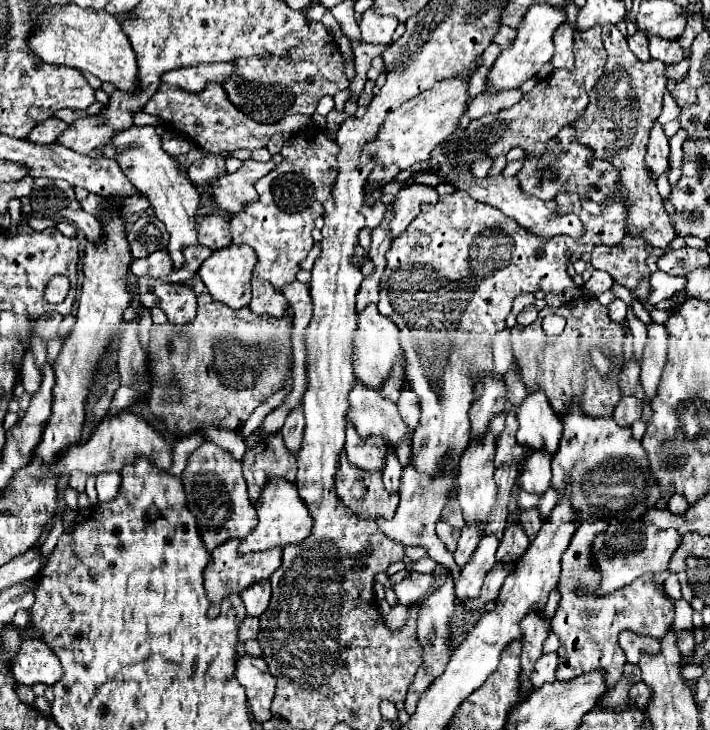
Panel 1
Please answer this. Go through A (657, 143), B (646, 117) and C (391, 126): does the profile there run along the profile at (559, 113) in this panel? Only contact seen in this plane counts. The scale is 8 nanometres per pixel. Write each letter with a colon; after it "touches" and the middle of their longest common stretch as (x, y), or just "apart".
A: apart
B: touches (599, 77)
C: touches (442, 142)

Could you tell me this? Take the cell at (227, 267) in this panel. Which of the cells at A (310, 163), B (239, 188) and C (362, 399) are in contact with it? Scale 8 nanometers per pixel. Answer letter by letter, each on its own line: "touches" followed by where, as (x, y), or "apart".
A: touches (253, 250)
B: apart
C: apart

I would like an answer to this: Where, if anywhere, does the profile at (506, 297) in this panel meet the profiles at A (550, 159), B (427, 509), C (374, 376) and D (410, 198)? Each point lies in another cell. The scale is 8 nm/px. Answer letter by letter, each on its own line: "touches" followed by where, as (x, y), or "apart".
A: touches (583, 207)
B: touches (425, 473)
C: touches (397, 328)
D: touches (416, 216)

